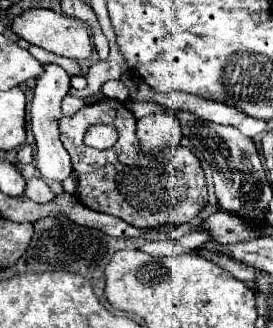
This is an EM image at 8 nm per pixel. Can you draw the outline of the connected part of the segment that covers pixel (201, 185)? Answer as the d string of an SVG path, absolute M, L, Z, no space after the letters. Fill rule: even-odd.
M105 99L91 105L83 105L73 117L59 119L61 143L71 155L71 167L77 175L77 199L85 207L115 215L133 227L155 229L159 225L187 223L207 205L207 179L199 159L185 147L173 151L171 161L159 163L139 153L139 141L135 137L135 117L117 99ZM91 125L113 125L119 131L119 141L107 149L99 151L83 143L83 133Z

